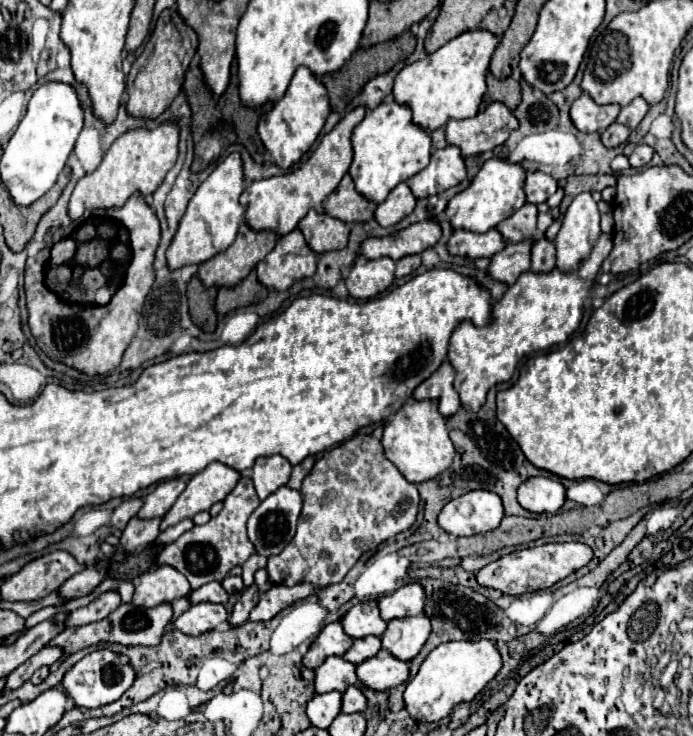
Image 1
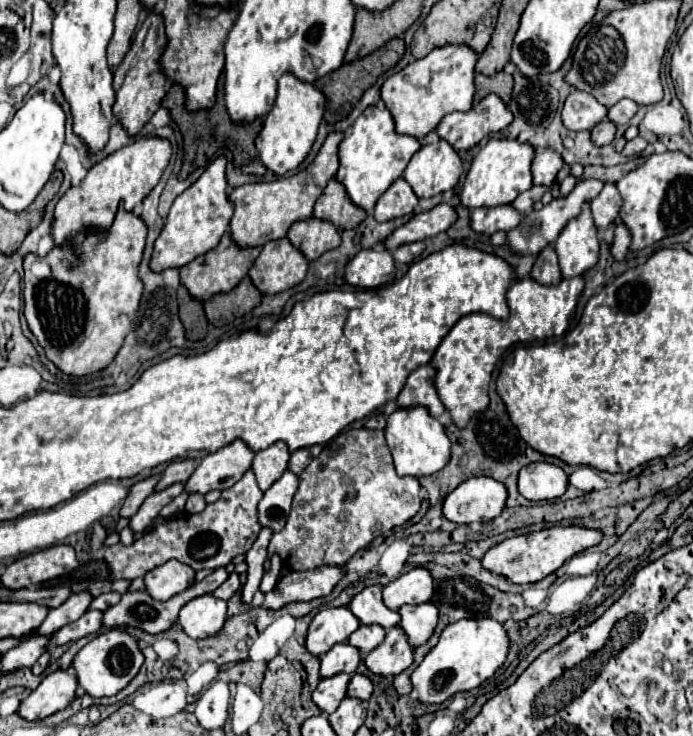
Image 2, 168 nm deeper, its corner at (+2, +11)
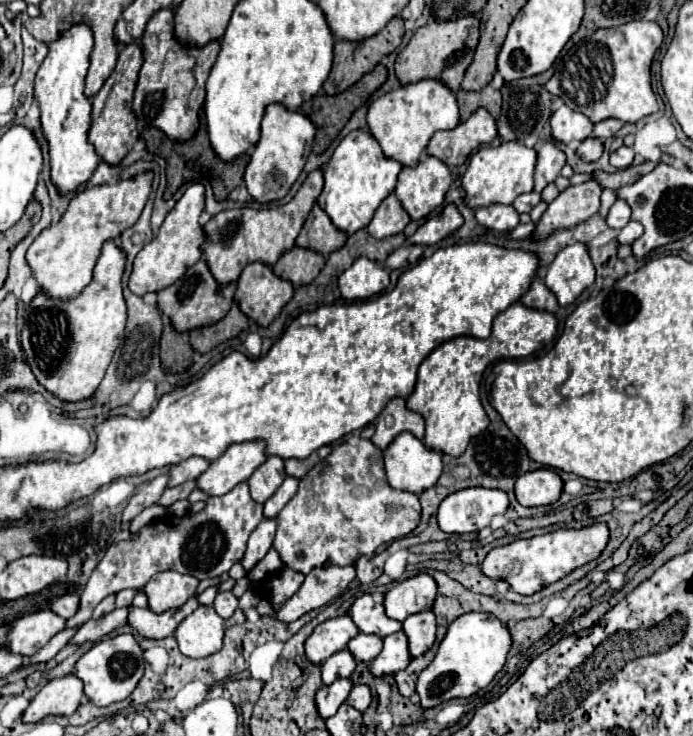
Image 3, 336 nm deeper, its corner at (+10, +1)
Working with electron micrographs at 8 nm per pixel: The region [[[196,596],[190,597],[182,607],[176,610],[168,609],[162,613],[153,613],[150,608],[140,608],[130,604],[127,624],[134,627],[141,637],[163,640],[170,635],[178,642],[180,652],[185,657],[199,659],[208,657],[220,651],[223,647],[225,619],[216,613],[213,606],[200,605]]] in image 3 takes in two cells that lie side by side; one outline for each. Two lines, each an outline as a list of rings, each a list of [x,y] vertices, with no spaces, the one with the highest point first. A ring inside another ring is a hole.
[[[192,596],[182,607],[176,610],[168,609],[162,613],[153,613],[150,608],[140,608],[130,604],[127,607],[127,624],[134,627],[141,637],[163,640],[173,635],[178,625],[200,606],[198,602],[197,597]]]
[[[200,605],[178,625],[173,637],[185,657],[208,657],[223,647],[224,624],[225,619],[216,613],[213,606]]]

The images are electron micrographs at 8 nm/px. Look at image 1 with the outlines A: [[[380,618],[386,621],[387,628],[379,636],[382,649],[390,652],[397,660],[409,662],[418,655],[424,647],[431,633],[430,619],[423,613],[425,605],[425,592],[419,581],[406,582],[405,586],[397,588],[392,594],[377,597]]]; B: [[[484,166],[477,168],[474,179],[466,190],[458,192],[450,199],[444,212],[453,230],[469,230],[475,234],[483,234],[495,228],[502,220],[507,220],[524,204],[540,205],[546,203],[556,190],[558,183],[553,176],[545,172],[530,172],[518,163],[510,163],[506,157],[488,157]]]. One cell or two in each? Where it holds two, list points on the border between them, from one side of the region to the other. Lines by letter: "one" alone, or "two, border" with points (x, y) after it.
A: two, border (423, 613), (414, 616), (396, 617), (387, 623)
B: two, border (527, 172), (522, 186), (527, 203)

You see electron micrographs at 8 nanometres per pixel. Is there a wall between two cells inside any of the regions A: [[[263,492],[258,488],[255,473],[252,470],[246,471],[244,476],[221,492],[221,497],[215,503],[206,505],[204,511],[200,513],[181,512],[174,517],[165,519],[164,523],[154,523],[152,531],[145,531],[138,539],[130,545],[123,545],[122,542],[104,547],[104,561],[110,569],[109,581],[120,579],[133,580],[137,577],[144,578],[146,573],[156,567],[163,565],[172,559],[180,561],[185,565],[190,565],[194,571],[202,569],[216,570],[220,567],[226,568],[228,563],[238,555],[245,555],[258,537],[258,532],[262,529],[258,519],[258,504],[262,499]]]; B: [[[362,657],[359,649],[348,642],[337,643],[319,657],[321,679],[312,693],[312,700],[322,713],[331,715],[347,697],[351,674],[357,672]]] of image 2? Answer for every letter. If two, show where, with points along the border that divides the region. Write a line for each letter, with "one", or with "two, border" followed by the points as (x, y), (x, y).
A: one
B: two, border (350, 674), (348, 672), (337, 672), (331, 676), (321, 678)

